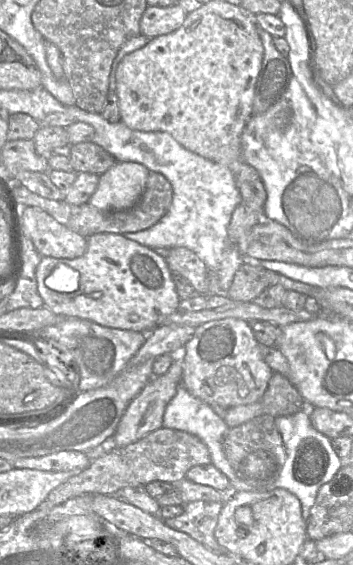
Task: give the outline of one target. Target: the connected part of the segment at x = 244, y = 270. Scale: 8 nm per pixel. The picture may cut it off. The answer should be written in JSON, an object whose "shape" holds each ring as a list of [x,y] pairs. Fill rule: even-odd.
{"shape":[[[247,260],[236,271],[227,296],[236,302],[253,302],[264,290],[277,284],[278,275]]]}

